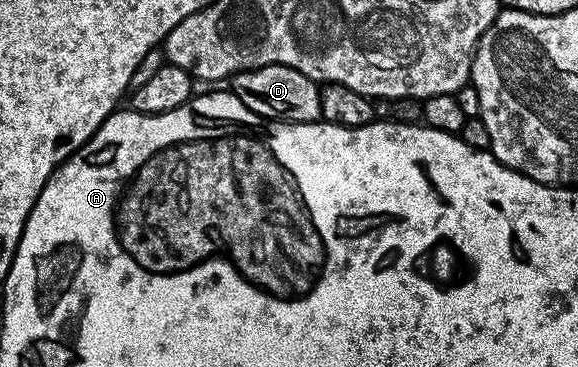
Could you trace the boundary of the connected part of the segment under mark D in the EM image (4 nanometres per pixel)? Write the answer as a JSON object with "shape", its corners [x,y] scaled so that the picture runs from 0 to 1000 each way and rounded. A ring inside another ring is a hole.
{"shape":[[[460,177],[438,193],[412,193],[400,207],[401,256],[455,324],[483,324],[495,335],[545,335],[557,316],[554,237],[529,199],[495,177]]]}

